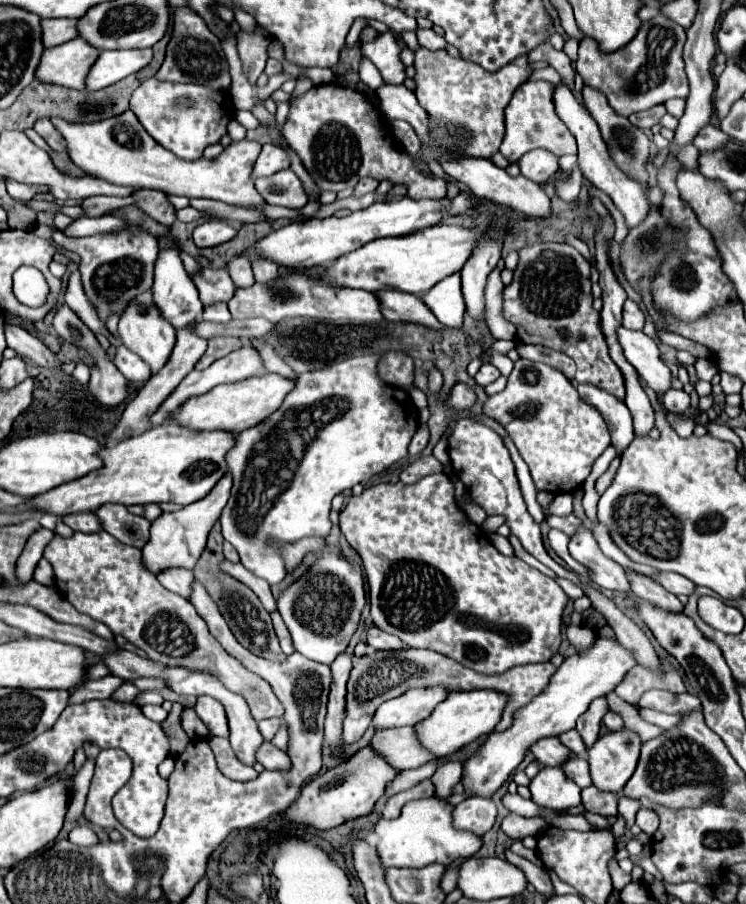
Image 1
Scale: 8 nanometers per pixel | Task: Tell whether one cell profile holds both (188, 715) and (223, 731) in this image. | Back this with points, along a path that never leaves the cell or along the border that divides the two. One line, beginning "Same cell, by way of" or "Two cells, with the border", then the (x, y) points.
Two cells, with the border (192, 707), (195, 709), (197, 716), (203, 721), (203, 724), (208, 728), (212, 737)

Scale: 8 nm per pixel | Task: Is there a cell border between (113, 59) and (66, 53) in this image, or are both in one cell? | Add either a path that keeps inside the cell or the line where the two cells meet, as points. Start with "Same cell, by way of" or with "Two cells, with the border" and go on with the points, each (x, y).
Two cells, with the border (86, 89), (87, 72), (89, 72), (91, 66), (95, 63), (95, 60), (97, 60), (97, 58), (101, 55), (101, 51)

